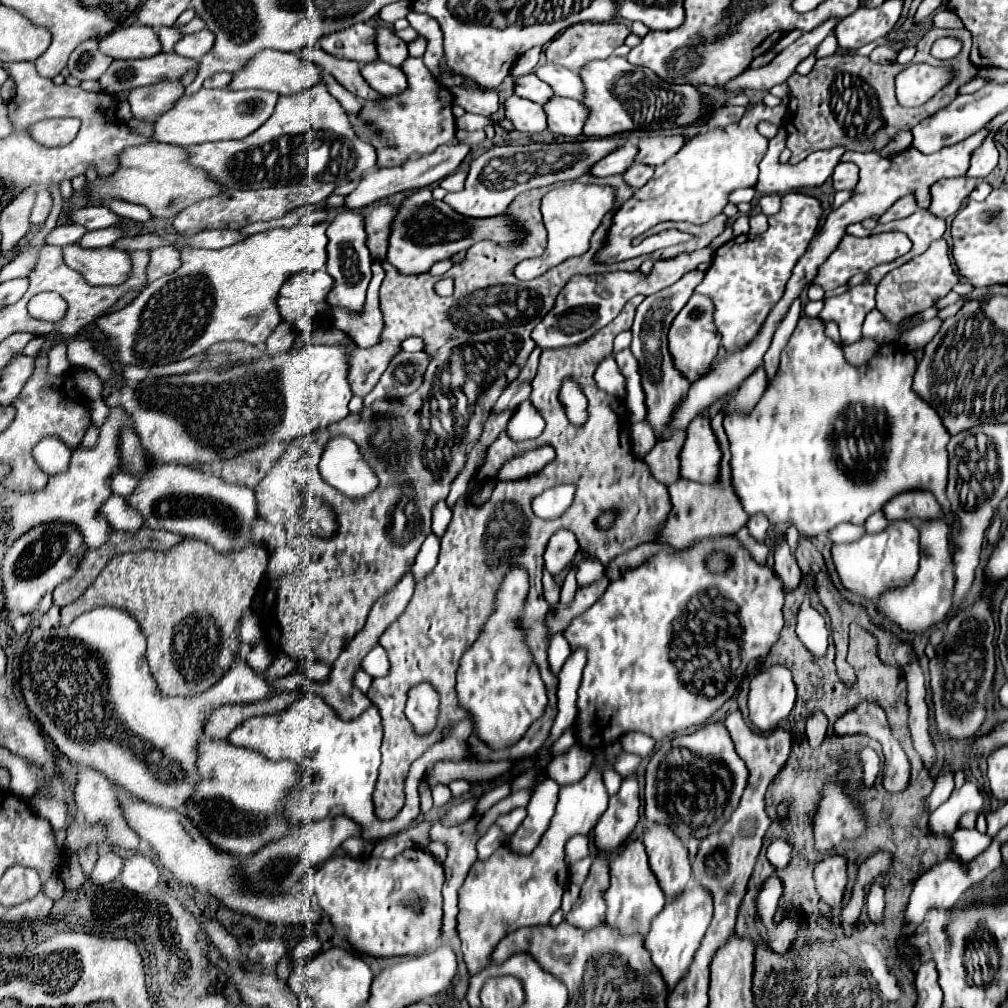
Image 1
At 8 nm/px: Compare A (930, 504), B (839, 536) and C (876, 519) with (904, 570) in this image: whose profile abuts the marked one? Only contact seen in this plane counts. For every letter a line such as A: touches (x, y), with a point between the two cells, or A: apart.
A: touches (904, 518)
B: touches (850, 542)
C: touches (879, 530)

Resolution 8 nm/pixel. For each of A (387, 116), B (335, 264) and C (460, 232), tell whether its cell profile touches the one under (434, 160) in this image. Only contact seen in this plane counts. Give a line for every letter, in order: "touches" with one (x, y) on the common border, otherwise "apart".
A: touches (414, 155)
B: touches (350, 210)
C: touches (416, 189)

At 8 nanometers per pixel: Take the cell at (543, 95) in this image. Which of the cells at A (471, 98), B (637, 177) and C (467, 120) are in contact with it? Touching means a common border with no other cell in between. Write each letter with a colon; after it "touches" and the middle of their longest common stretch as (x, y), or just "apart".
A: apart
B: apart
C: apart

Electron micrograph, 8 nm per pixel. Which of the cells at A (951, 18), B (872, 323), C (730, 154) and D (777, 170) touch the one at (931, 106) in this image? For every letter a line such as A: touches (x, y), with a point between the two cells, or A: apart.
A: touches (948, 28)
B: apart
C: touches (784, 116)
D: touches (817, 150)

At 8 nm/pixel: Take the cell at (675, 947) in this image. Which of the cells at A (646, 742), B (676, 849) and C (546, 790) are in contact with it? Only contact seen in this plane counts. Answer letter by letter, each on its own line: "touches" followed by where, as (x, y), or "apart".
A: apart
B: touches (680, 895)
C: apart

